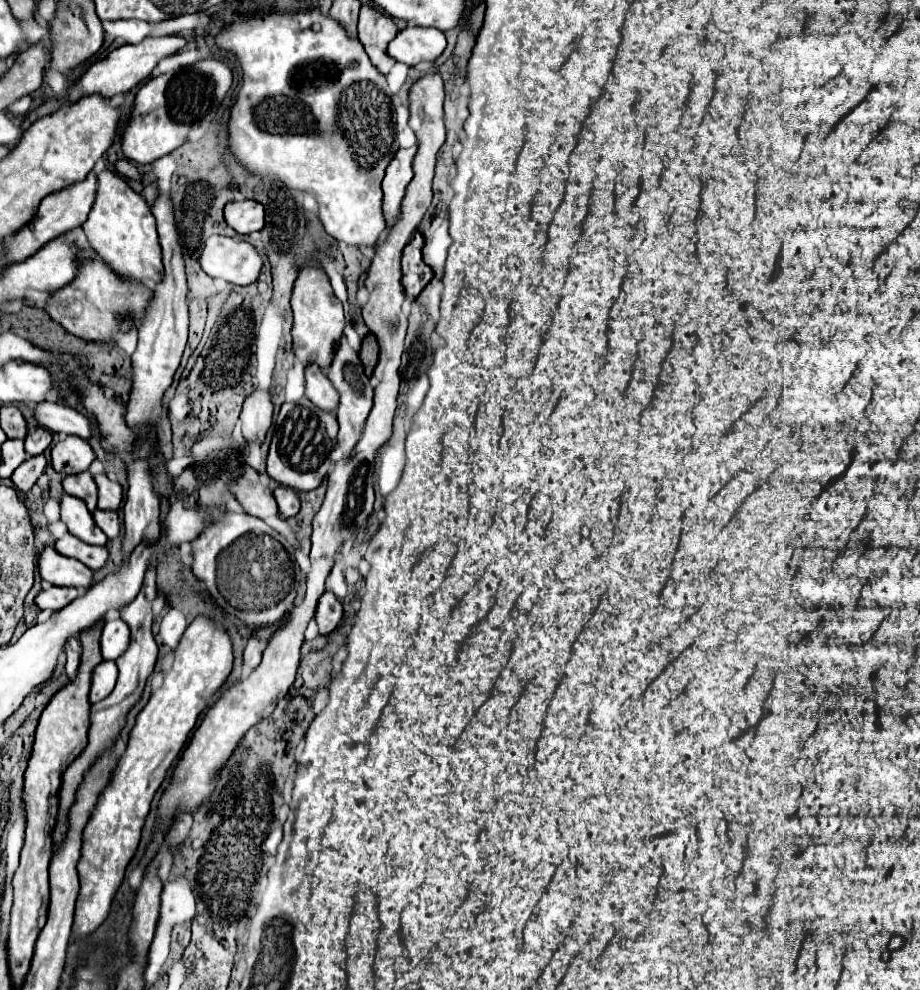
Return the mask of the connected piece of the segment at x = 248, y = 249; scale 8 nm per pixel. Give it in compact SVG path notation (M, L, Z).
M213 235L207 239L199 263L211 277L221 277L235 285L255 283L263 267L259 251L245 241Z

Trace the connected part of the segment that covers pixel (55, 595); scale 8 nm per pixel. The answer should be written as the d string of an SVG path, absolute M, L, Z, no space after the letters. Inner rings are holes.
M49 587L49 589L43 589L35 597L35 603L37 603L39 609L59 611L65 605L69 605L75 597L79 597L79 591L73 589L73 587Z

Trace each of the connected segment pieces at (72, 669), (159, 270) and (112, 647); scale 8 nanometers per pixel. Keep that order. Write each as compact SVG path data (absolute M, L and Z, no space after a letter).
M69 639L65 655L67 655L67 665L65 665L67 677L75 679L77 669L79 669L79 661L81 661L81 643L79 643L79 639Z
M103 169L97 179L97 199L87 221L83 223L89 245L117 277L139 283L151 279L153 283L159 283L163 279L163 263L151 207L125 183L121 175Z
M123 619L105 621L103 635L101 635L101 655L103 659L119 659L129 645L129 627Z

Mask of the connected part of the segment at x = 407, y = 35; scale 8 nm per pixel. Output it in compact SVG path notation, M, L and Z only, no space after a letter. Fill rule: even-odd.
M405 27L389 43L389 55L409 67L421 61L435 61L445 49L445 35L439 29Z

